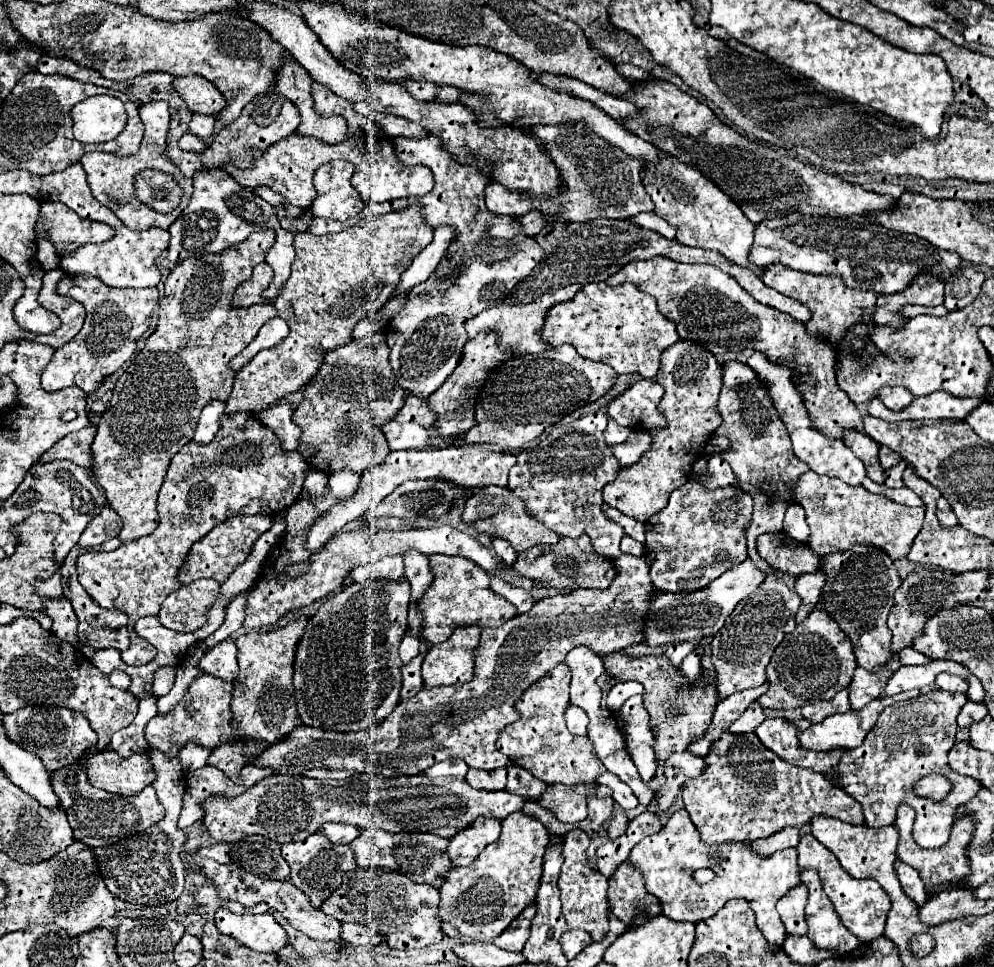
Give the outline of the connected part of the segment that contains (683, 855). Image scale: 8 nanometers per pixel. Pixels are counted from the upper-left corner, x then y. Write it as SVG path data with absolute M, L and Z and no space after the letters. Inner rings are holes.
M680 809L670 817L660 833L646 837L630 851L628 863L632 863L632 867L644 877L646 891L660 899L662 913L666 917L674 921L698 923L712 917L728 899L744 897L756 913L762 935L770 943L782 945L786 931L776 911L776 901L800 883L794 847L782 849L768 859L754 855L748 849L748 843L716 843L708 847L698 839L698 831L688 819L688 811ZM700 867L710 867L716 873L716 879L706 885L692 883L692 873Z

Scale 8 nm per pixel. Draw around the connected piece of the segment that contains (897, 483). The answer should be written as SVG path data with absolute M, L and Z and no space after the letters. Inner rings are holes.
M900 461L898 465L894 465L894 467L890 467L890 469L886 469L884 471L884 485L888 485L888 487L902 487L904 483L902 483L902 471L906 469L906 461Z

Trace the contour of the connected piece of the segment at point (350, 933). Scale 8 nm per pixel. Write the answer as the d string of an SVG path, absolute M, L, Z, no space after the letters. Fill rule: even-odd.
M342 923L342 939L354 947L370 945L372 931L368 927L364 927L362 923Z

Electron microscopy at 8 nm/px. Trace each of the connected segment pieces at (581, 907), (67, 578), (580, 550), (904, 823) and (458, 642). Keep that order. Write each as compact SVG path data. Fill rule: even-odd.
M572 829L564 835L564 865L558 879L560 899L562 899L562 913L566 917L568 929L584 929L592 935L594 941L600 941L608 933L608 879L600 875L600 871L592 869L588 863L588 847L592 843L592 837L582 829Z
M74 547L74 549L68 553L68 557L66 557L64 565L62 565L62 587L70 587L70 595L74 595L74 611L76 611L78 621L80 621L80 625L78 625L78 633L76 633L78 643L84 645L84 643L90 641L90 645L96 647L96 649L116 647L116 649L124 651L124 649L128 649L128 645L130 645L130 637L128 637L128 629L126 629L126 621L128 621L128 617L126 617L122 611L114 611L114 609L104 609L104 607L100 607L100 605L98 605L98 603L84 591L84 587L82 587L80 581L78 581L76 557L84 551L85 550L83 549Z
M580 535L580 539L560 537L560 541L554 545L530 547L518 553L514 569L526 579L534 581L538 587L546 587L546 589L580 589L580 587L608 589L616 579L614 559L596 555L596 551L592 551L592 543L588 535Z
M900 805L898 817L896 817L896 823L894 823L894 827L896 827L898 835L900 835L896 855L898 855L900 861L908 863L910 867L914 867L914 869L920 873L928 895L938 893L938 889L944 887L944 885L956 887L956 883L960 883L960 879L966 879L966 877L970 875L966 849L968 849L968 843L972 841L972 829L974 829L974 825L976 825L976 821L972 819L972 815L962 815L962 817L958 817L958 821L954 821L954 825L952 825L950 841L948 841L944 847L938 847L938 849L924 849L924 847L920 847L920 845L916 845L916 841L912 839L912 825L914 825L914 809L908 807L908 805Z
M456 627L452 635L438 645L432 645L424 657L422 663L422 679L424 687L442 687L442 685L456 685L456 683L468 683L474 677L474 657L476 647L480 643L482 627Z

